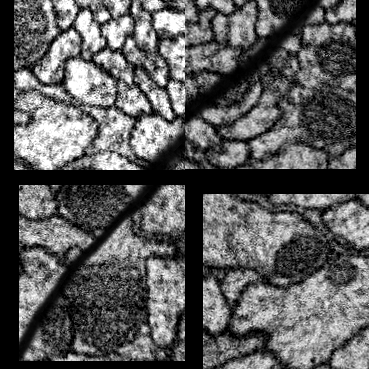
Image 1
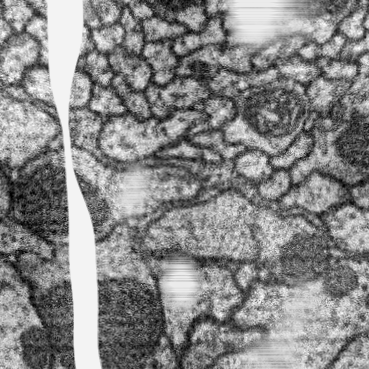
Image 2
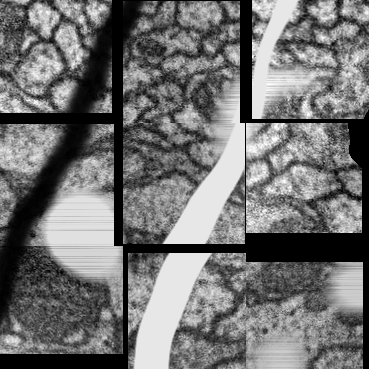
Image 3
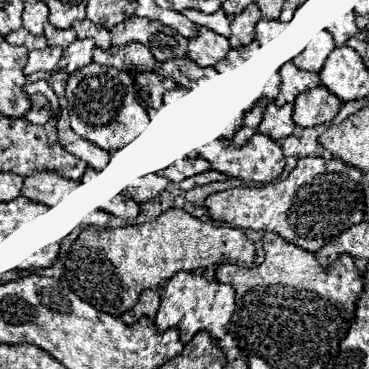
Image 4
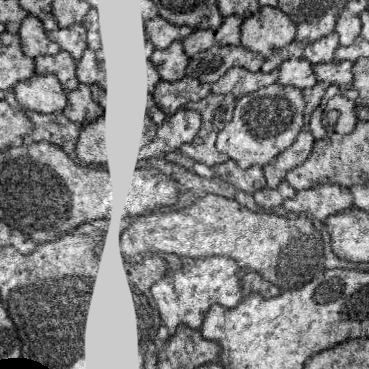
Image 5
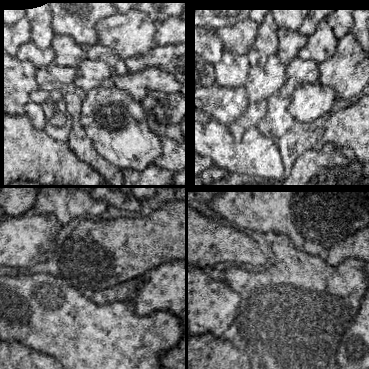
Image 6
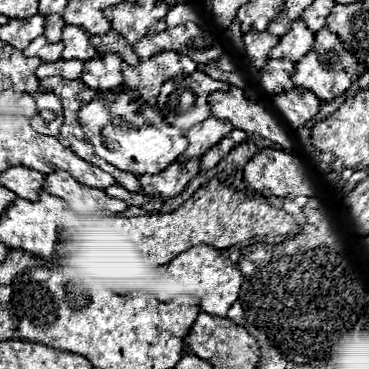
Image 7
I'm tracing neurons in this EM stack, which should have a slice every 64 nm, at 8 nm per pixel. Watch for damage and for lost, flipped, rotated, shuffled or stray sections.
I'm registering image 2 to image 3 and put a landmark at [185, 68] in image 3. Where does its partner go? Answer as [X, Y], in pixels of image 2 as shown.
[237, 84]

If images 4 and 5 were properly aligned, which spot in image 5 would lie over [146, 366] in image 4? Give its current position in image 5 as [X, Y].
[245, 337]

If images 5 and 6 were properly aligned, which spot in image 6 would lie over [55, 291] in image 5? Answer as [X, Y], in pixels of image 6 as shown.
[300, 300]

